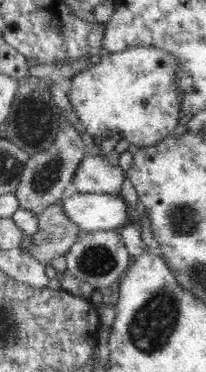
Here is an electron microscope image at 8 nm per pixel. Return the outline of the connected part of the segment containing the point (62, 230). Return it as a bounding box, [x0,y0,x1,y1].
[24,201,81,266]

